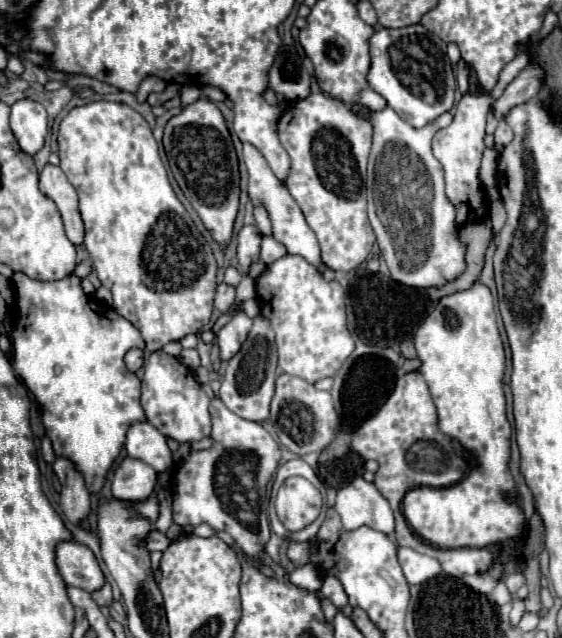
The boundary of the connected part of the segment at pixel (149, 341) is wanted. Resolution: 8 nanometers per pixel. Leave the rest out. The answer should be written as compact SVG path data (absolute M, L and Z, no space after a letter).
M96 101L76 107L60 123L58 147L60 169L78 191L80 213L86 227L84 247L90 253L100 283L114 295L112 309L142 333L148 351L158 351L188 333L196 335L212 317L216 259L208 241L200 235L172 189L146 119L124 103Z

